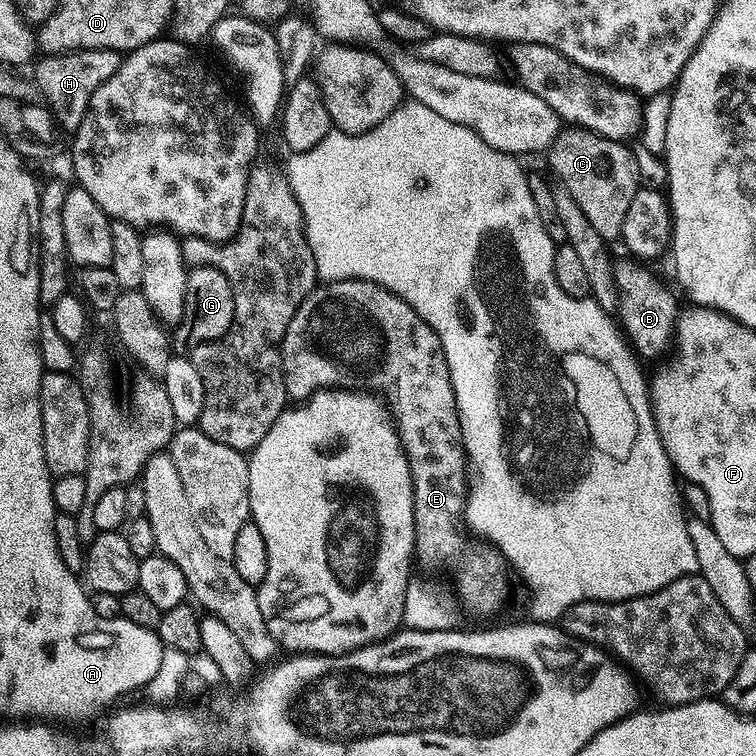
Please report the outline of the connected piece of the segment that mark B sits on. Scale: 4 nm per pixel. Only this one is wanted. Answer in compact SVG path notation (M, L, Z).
M630 258L627 259L622 261L621 264L619 261L615 265L616 289L620 295L618 309L620 320L618 318L618 322L631 351L641 361L643 361L642 359L656 360L665 354L667 348L669 351L675 337L675 326L678 322L676 300L660 281L652 281L650 277L643 276L634 266L635 261Z

